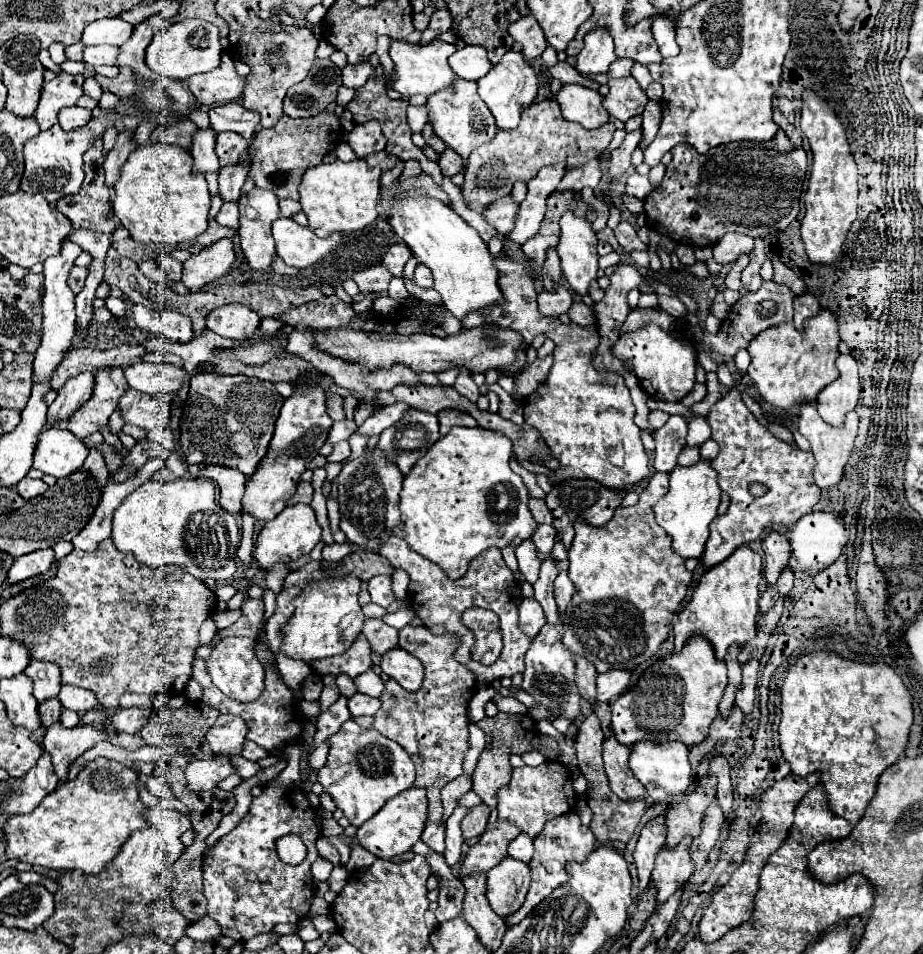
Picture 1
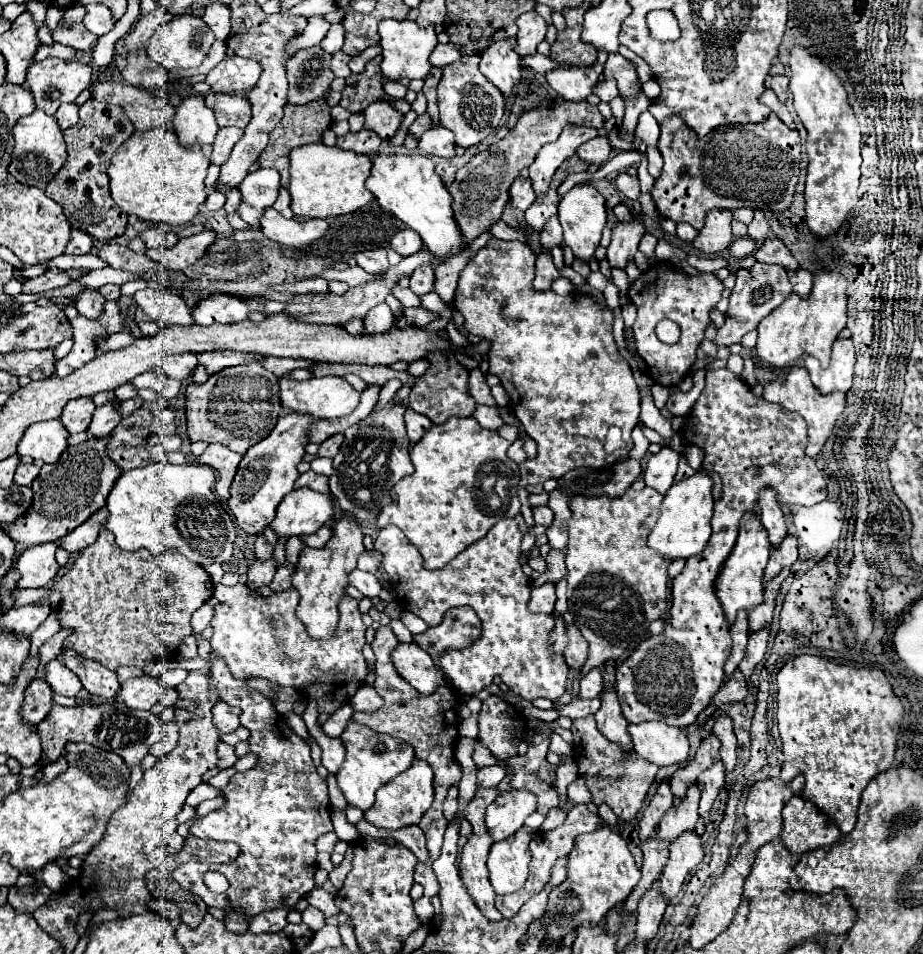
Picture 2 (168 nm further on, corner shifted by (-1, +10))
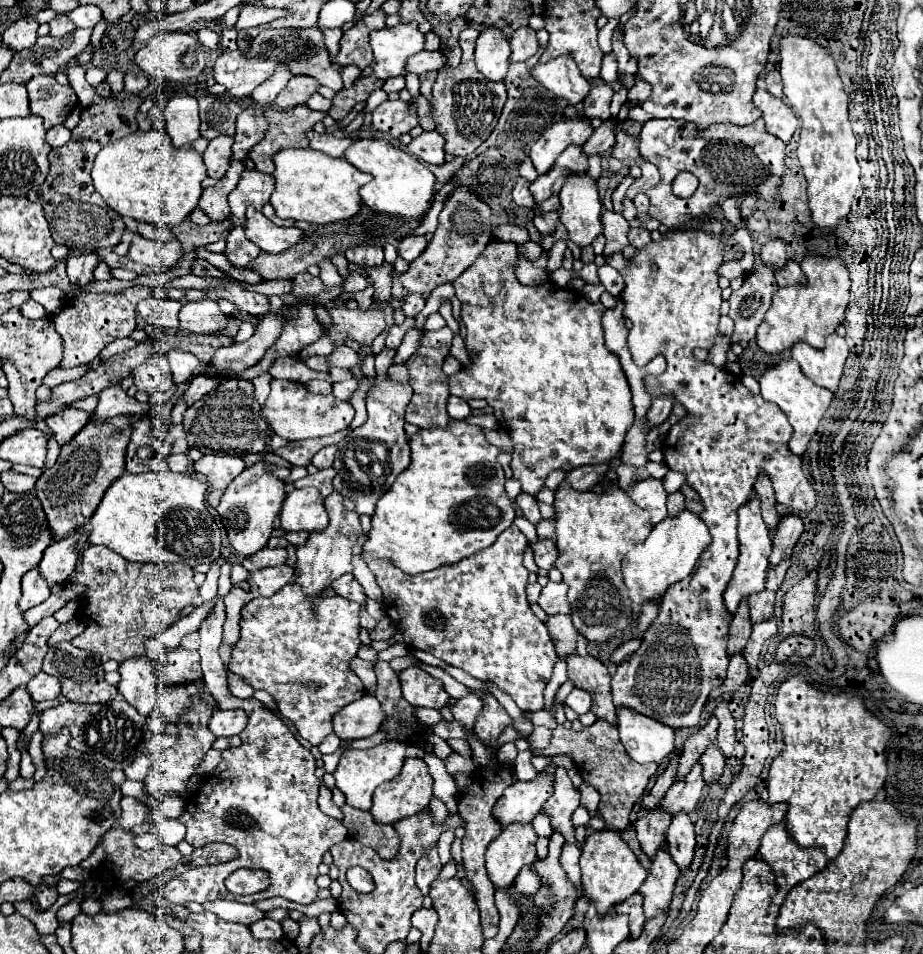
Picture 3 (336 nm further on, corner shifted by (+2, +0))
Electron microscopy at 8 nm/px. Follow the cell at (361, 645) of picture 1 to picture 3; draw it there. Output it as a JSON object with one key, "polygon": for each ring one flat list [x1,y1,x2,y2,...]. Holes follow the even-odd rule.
{"polygon":[[296,583,286,585,280,593,264,599,252,599,242,607,240,617,240,639,232,645,228,671,244,677,254,689,268,691,282,713,282,717,292,719,300,735,312,745,320,745,322,739,332,733,334,715,364,695,364,683,350,669,350,661,356,657,358,639,358,613,360,605,348,601,340,595,322,597,320,601,308,601]]}

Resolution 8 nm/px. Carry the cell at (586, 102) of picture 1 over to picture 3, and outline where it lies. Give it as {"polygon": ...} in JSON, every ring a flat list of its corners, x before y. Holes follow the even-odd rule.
{"polygon":[[558,57,546,65,536,65,532,77,542,83,556,97,566,99,570,105,578,105,590,91,590,83,580,75,572,57]]}

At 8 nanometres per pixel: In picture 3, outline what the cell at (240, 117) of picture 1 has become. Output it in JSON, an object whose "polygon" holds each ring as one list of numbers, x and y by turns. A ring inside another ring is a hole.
{"polygon":[[204,95,200,101,200,135,206,139,214,139,218,135,234,135,236,133,236,117,242,107,228,97]]}

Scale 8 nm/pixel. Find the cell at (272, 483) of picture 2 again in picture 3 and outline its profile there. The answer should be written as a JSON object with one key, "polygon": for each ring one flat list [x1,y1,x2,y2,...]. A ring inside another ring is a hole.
{"polygon":[[258,461,252,467,246,467,224,491,220,505,216,511,222,517,222,523,228,533,230,545,240,553,240,555,252,555,260,549,266,547,272,529,274,529,274,519,278,517,282,503,286,499,286,483,278,477,272,475,270,471,272,463,268,461]]}

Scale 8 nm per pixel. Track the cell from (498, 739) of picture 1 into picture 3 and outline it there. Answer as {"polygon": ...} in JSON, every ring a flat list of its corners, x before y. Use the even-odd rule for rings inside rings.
{"polygon":[[486,695,484,707,474,723,474,731,476,735,488,743,490,747,498,749,498,737,502,735,502,731,512,723,510,715,504,711,504,707,496,701,494,695]]}

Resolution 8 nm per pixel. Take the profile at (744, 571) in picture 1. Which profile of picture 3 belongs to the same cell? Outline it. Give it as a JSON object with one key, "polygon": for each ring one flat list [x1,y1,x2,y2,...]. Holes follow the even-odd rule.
{"polygon":[[752,495,752,499,742,505,738,509,738,539,740,539,740,557,738,557,738,565,734,569,734,575,724,591,724,603,726,609,734,615,736,607,740,605,742,599,756,595,764,589,764,581,766,581,766,573,768,573,768,557,770,557,770,533,762,521,762,513,760,513,760,503,756,501,756,495]]}

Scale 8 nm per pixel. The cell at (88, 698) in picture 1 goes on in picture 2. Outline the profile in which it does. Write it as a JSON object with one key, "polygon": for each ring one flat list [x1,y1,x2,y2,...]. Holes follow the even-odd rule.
{"polygon":[[53,659,45,667,45,677,43,677,53,693,65,695,65,697,75,697,81,691,81,683,73,671,63,667,59,659]]}

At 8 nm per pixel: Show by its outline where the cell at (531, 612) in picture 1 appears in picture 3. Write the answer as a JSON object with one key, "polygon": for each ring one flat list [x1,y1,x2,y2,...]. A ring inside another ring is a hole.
{"polygon":[[548,581,548,585,540,593,538,605,548,615,570,613,570,605,568,605,568,599,566,599,566,591,568,591,568,587,564,583,552,583,552,581]]}

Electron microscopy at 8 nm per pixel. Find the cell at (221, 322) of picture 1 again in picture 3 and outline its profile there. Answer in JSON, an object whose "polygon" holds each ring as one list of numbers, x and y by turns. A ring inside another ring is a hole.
{"polygon":[[192,301,180,309,180,329,184,333,218,333,226,327,228,315,224,315,216,301]]}

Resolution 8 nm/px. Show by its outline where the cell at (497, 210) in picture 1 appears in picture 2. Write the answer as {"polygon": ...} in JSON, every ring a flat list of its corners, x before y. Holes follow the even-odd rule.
{"polygon":[[517,177,509,189,509,195,511,195,513,207,527,211,527,207,535,201,535,191,531,187,531,179,529,177]]}

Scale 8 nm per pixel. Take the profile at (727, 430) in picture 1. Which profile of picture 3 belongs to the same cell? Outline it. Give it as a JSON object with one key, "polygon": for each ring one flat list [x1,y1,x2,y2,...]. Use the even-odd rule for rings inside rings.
{"polygon":[[712,221,702,229,682,229,682,231,668,233,662,237,660,243,652,241,644,249,638,249,636,257,630,259,630,269,622,271,622,277,626,283,622,291,624,317,632,321,632,329,628,335,628,347,630,347,632,359,638,367,644,367,656,355,662,353,668,363,666,373,646,375,648,391,652,393,652,397,674,393,676,401,682,403,686,409,686,417,682,417,676,425,672,425,672,429,668,431,668,437,664,439,664,445,662,445,664,463,672,471,680,469,688,475,686,483,692,485,702,497,704,511,700,517,706,521,712,535,712,543,700,555,702,565,694,569,690,579,678,581,666,591,662,599,662,609,654,619,654,623,644,633,640,649,632,653,630,659,622,661,618,665,616,675,612,677,612,697,618,709,620,707,634,709,672,729,698,725,702,707,710,691,716,689,726,677,726,667,728,667,726,641,728,641,728,627,730,627,732,615,724,607,722,593,732,577,736,559,738,559,736,511,752,497,756,477,760,475,760,471,770,473,770,481,776,489,776,497,780,499,782,505,786,505,794,513,812,511,818,503,818,495,802,471,802,459,788,449,788,441,792,439,792,425,788,423,784,413,776,405,766,403,760,395,752,395,742,385,742,381,736,379,732,373,726,373,724,369,716,369,708,363,700,363,692,357,694,347,712,347,718,335,722,297,720,297,716,269,722,265,722,249,726,245,724,231,726,231,724,223]]}

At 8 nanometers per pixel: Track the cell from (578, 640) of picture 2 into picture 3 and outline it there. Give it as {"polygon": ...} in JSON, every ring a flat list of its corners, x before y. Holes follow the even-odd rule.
{"polygon":[[550,615,546,625,548,625,548,631,552,633,556,655,562,661,566,661,570,655,576,653,576,639,578,639,578,633,572,625,570,615]]}

